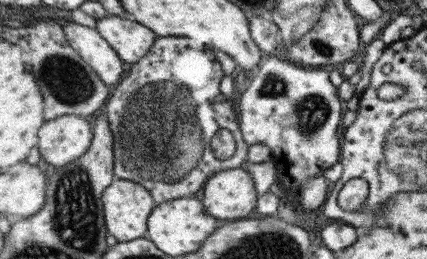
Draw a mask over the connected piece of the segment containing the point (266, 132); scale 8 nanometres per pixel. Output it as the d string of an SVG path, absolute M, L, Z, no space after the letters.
M266 57L254 72L249 87L241 92L238 107L243 139L250 146L263 143L271 149L274 163L279 169L278 179L283 186L284 197L298 205L303 183L307 183L311 177L321 175L323 169L335 165L339 159L337 125L341 121L341 103L335 95L335 87L327 79L327 71L303 69L287 59Z

